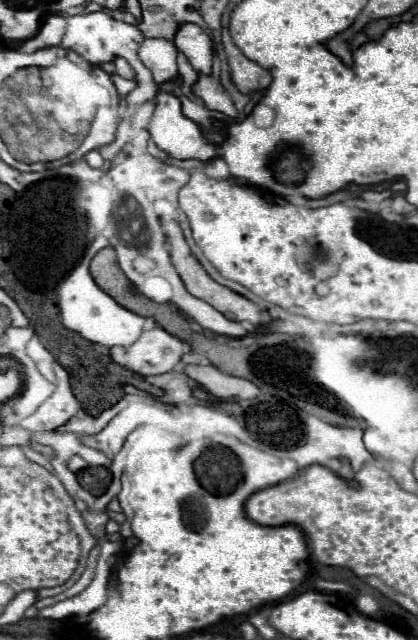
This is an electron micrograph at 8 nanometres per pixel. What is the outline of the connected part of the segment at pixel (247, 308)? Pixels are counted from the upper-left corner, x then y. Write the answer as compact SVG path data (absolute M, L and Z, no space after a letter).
M170 223L170 225L166 227L166 237L168 237L168 245L170 245L170 259L172 259L172 265L176 267L178 275L180 275L180 279L184 281L184 285L186 285L186 289L188 289L190 295L194 295L194 297L206 301L208 305L216 307L216 311L220 311L220 313L226 315L228 319L234 319L234 321L248 321L248 323L252 323L252 325L260 325L260 323L262 323L260 307L258 307L256 303L244 299L242 295L230 291L228 287L218 285L216 281L212 281L212 279L208 277L208 273L202 269L202 265L198 263L198 259L190 253L190 247L188 247L188 243L184 241L182 229L180 229L176 223Z

